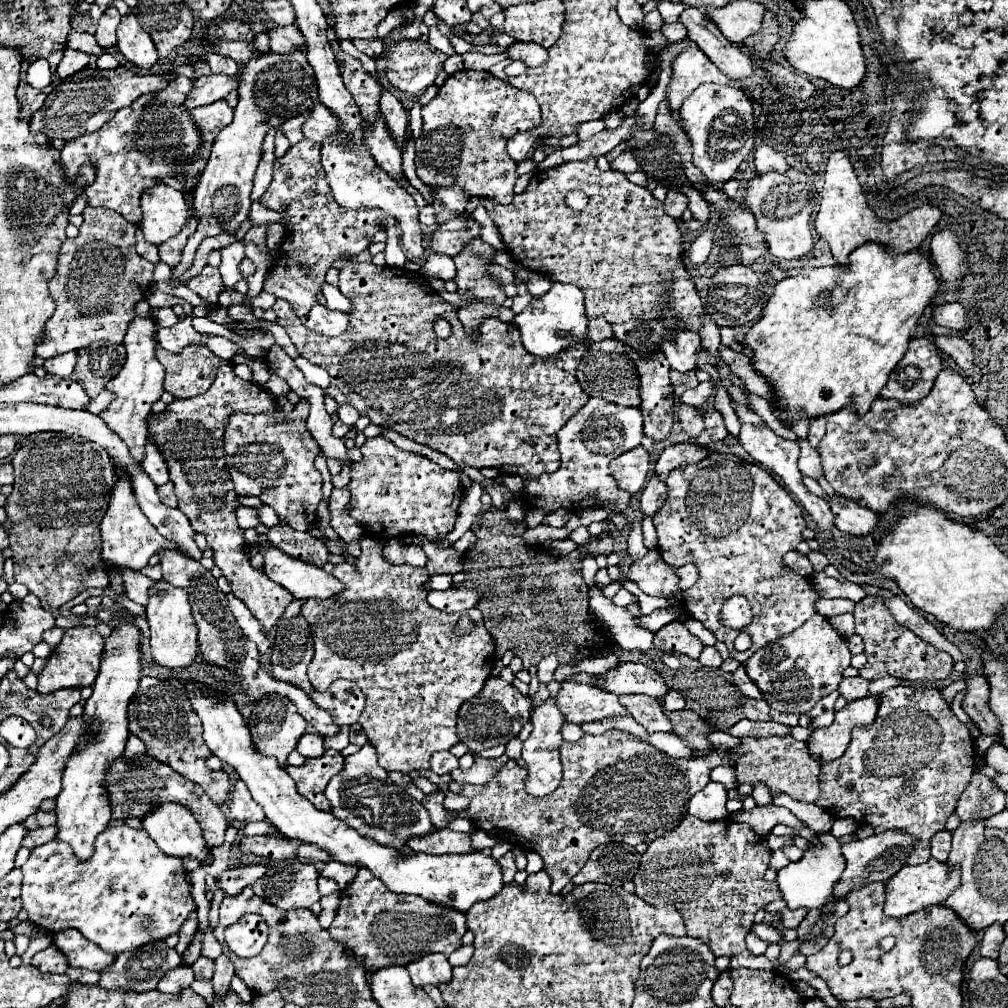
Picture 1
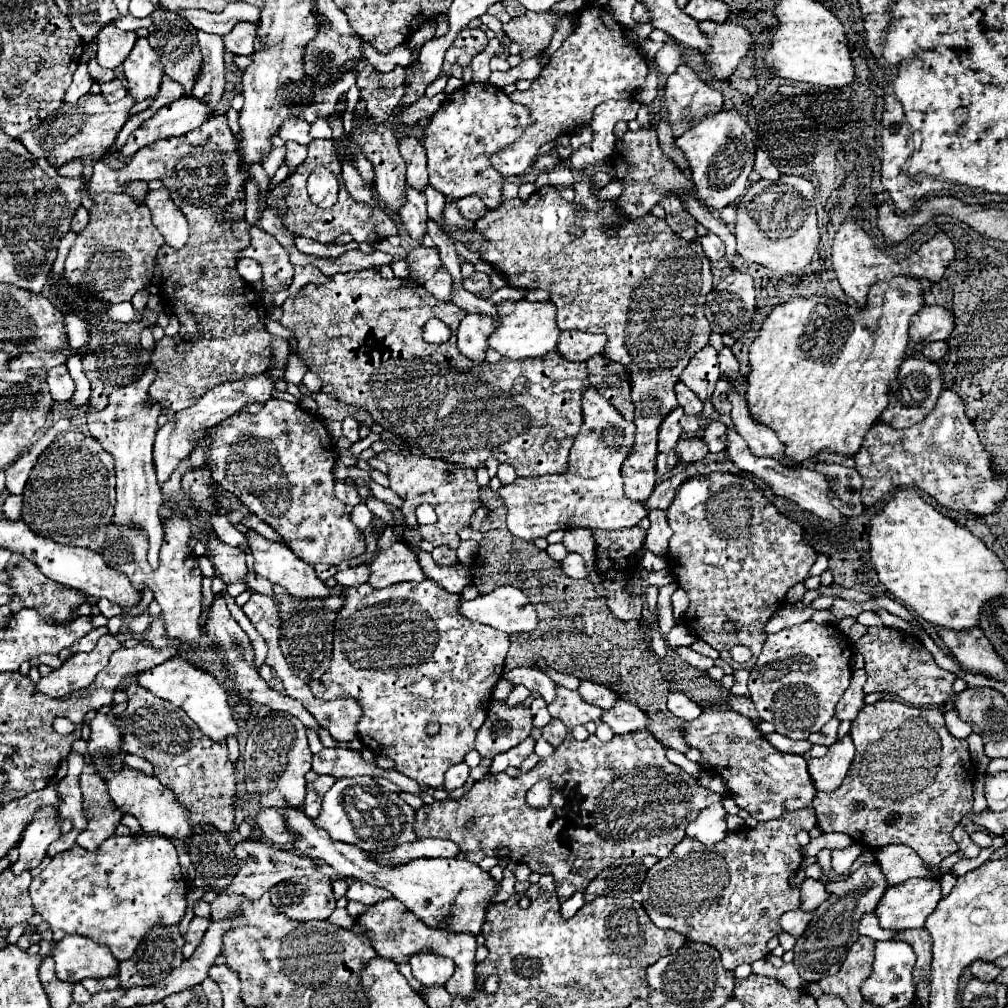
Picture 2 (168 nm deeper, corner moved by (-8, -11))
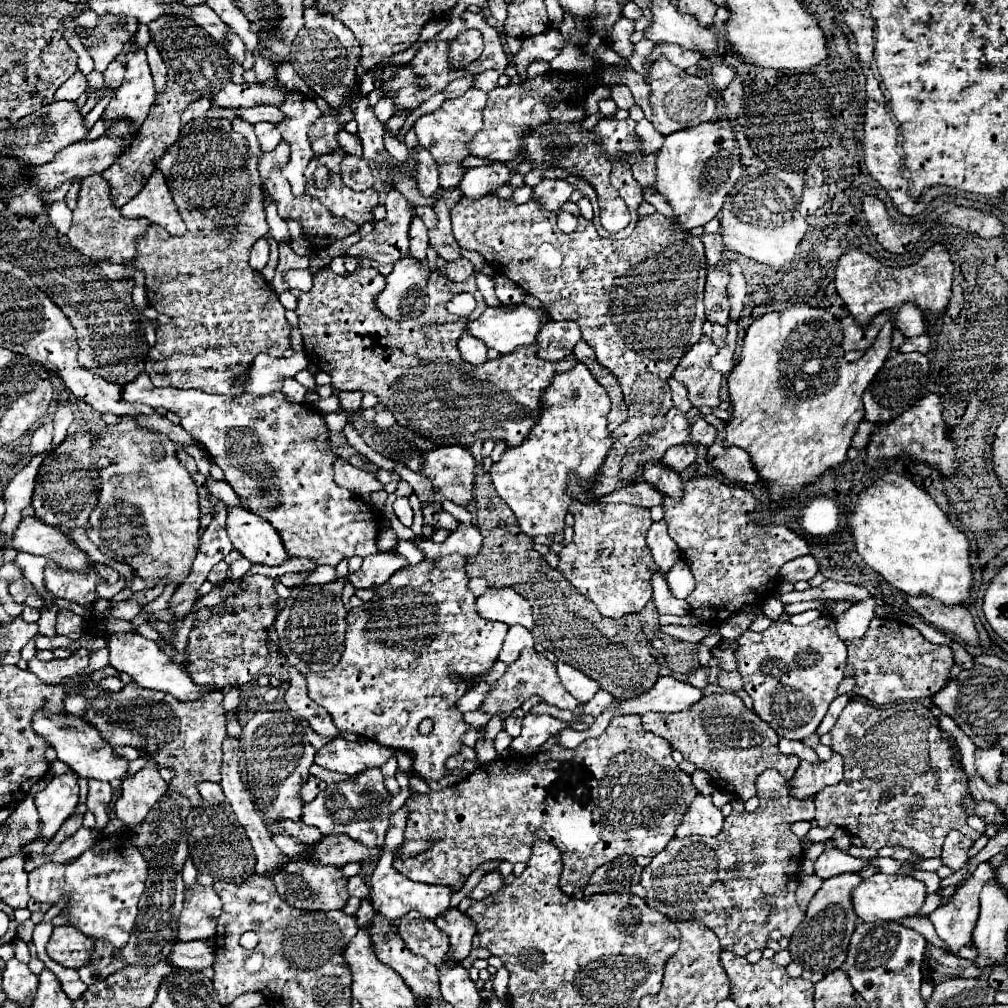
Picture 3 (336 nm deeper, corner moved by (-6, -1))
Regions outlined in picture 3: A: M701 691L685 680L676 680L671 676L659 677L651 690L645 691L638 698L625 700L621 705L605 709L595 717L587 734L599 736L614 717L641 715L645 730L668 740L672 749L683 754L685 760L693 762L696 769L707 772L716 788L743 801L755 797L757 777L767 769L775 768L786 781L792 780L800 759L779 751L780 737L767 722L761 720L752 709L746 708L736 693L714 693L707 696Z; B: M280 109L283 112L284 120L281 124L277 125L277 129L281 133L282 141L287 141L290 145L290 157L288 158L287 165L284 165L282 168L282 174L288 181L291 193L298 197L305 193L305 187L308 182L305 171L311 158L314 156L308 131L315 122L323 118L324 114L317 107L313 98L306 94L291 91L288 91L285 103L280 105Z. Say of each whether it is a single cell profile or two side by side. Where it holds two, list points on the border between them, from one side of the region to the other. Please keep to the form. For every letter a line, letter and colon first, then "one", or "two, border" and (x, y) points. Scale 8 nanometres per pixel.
A: two, border (703, 697), (688, 709), (670, 713), (646, 711), (641, 715)
B: one

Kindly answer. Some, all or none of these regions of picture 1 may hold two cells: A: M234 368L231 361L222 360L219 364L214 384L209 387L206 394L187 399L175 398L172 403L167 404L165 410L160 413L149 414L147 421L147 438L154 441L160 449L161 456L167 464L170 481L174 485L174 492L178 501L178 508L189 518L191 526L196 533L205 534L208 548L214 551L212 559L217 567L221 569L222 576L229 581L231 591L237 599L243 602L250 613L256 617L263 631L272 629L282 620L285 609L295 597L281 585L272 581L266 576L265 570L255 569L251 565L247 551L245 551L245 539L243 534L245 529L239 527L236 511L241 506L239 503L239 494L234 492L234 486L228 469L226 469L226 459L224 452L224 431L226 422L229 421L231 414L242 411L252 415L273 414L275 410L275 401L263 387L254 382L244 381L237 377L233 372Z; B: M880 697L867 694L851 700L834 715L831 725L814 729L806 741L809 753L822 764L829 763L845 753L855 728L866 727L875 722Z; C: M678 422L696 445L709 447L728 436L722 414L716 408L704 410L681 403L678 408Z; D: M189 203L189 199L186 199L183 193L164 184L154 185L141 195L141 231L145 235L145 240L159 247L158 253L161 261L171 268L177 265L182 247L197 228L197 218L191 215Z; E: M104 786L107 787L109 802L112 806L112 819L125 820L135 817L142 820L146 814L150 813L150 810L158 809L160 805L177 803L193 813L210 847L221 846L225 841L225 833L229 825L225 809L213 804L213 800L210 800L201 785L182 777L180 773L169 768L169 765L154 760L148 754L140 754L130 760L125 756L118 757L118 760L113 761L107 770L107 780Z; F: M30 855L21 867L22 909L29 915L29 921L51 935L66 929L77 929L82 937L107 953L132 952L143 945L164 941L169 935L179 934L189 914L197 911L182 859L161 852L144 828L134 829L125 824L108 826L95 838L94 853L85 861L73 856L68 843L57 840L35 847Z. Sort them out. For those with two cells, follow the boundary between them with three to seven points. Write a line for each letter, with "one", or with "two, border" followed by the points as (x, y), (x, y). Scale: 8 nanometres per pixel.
A: one
B: one
C: two, border (704, 410), (704, 426), (693, 439)
D: two, border (191, 215), (174, 236), (158, 246)
E: one
F: one

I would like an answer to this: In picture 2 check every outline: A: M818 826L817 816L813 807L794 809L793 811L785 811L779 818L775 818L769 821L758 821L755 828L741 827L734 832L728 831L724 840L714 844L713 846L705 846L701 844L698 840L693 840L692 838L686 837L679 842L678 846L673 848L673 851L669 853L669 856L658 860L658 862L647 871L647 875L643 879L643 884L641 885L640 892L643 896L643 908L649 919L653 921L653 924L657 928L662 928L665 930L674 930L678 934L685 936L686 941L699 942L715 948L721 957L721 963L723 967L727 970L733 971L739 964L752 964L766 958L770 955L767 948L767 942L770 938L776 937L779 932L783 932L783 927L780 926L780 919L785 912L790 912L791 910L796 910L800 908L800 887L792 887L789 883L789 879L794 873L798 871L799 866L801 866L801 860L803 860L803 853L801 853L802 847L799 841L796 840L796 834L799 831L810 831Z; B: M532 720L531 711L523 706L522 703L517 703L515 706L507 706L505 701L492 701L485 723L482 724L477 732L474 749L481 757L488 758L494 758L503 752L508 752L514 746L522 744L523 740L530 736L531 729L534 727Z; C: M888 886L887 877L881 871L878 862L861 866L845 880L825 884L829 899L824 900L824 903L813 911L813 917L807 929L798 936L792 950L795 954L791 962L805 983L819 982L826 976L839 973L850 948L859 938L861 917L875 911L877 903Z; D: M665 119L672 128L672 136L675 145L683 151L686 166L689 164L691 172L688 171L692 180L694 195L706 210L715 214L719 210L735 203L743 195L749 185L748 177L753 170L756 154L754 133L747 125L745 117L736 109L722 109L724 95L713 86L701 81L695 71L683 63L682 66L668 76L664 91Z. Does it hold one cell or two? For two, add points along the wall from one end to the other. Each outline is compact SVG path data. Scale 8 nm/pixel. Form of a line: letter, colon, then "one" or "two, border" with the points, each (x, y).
A: one
B: one
C: one
D: two, border (722, 109), (703, 117), (676, 139)

